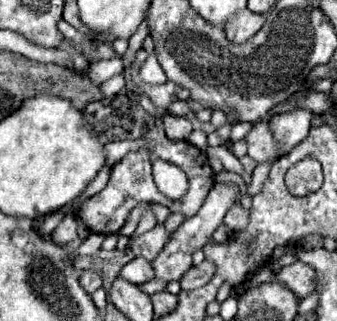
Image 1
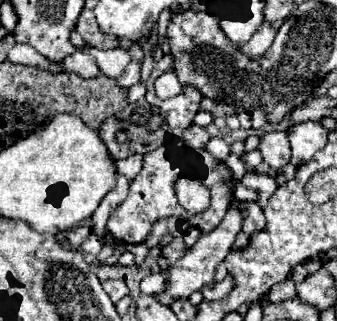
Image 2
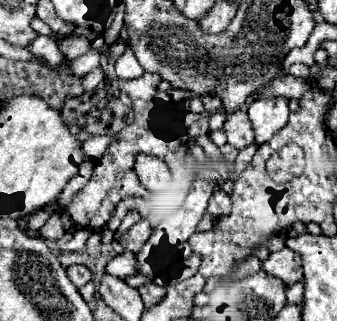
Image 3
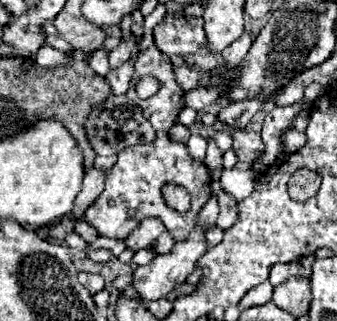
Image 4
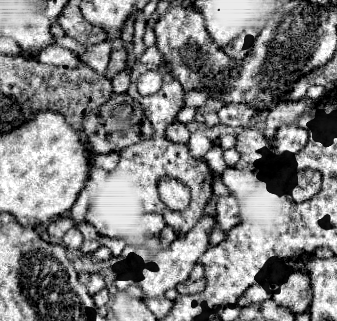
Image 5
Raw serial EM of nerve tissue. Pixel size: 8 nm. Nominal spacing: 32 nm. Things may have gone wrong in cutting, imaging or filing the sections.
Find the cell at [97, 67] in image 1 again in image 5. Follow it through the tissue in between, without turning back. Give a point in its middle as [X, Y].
[118, 61]

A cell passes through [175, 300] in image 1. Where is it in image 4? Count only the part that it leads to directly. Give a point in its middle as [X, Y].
[161, 309]

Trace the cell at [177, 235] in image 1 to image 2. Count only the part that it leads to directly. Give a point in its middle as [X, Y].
[198, 268]

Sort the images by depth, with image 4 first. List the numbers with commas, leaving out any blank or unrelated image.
4, 5, 2, 3, 1

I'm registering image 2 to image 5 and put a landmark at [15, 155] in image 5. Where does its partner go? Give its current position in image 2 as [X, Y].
[35, 163]

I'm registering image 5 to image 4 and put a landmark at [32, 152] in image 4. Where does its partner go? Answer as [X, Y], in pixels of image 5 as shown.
[33, 148]

